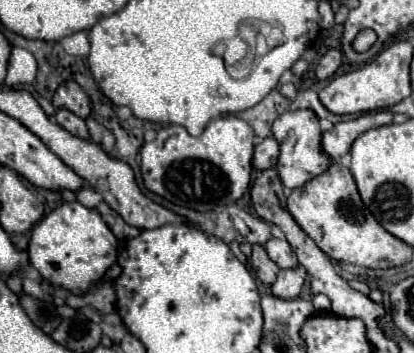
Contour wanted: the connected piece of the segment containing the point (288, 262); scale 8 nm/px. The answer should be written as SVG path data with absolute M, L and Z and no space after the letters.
M271 238L271 242L267 242L265 250L267 250L269 258L271 258L279 268L295 268L295 266L299 264L295 252L291 250L289 242L285 242L285 240Z

